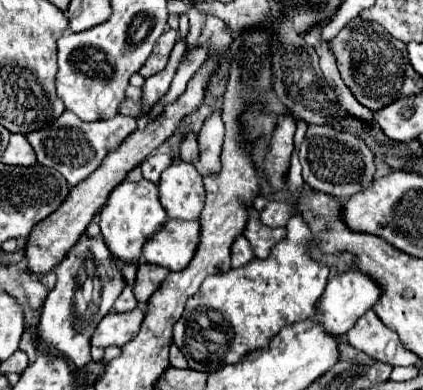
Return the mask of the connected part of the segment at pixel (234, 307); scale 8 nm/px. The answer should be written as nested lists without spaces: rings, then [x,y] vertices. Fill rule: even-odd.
[[[295,214],[287,224],[287,236],[275,248],[271,250],[271,256],[267,260],[251,260],[243,268],[233,268],[225,274],[215,274],[205,278],[203,286],[195,296],[191,296],[185,304],[183,316],[175,322],[173,328],[173,340],[183,352],[183,356],[189,362],[191,370],[199,372],[215,372],[223,368],[225,364],[239,362],[247,352],[255,348],[263,348],[269,344],[269,338],[275,336],[283,326],[289,326],[293,322],[305,320],[313,316],[315,304],[319,296],[325,290],[327,278],[329,278],[329,266],[319,264],[309,258],[305,250],[305,242],[311,236],[311,230],[307,222]]]

